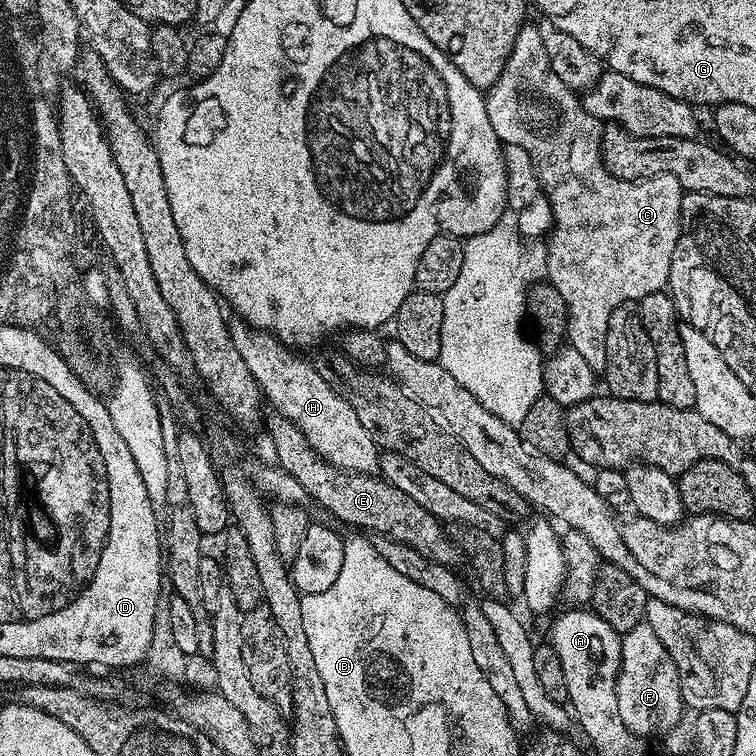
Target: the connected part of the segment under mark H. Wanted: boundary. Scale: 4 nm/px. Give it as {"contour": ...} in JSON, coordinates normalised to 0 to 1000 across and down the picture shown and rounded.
{"contour":[[[308,422],[302,430],[304,447],[341,505],[348,528],[360,533],[360,545],[389,558],[405,585],[434,614],[455,624],[492,627],[500,619],[500,582],[484,569],[483,552],[468,548],[468,537],[444,519],[417,480],[406,481],[390,464],[372,455],[357,439],[332,434],[324,423]]]}

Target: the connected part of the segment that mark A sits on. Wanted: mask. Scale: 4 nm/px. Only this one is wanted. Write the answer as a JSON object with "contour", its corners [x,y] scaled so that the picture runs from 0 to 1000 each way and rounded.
{"contour":[[[767,802],[758,803],[755,807],[751,807],[751,808],[757,808],[757,810],[743,811],[742,815],[738,816],[737,820],[731,823],[731,825],[730,825],[730,843],[728,843],[728,851],[730,853],[730,858],[733,858],[733,861],[735,861],[735,864],[738,865],[738,876],[743,876],[743,892],[749,892],[749,913],[751,914],[750,930],[754,933],[754,937],[755,937],[755,931],[757,931],[758,938],[755,937],[755,940],[759,943],[759,947],[761,947],[759,940],[762,940],[762,947],[763,947],[765,951],[767,951],[769,960],[772,962],[772,968],[774,968],[774,975],[775,975],[776,983],[779,985],[787,987],[788,985],[788,974],[794,974],[794,968],[799,968],[799,974],[804,974],[804,963],[827,963],[825,956],[823,955],[823,950],[817,944],[817,923],[815,922],[815,897],[816,897],[816,893],[820,888],[820,848],[823,845],[823,841],[821,841],[821,837],[811,833],[811,831],[807,828],[807,823],[802,823],[788,810],[784,810],[782,807],[774,807],[771,803],[767,803]]]}

